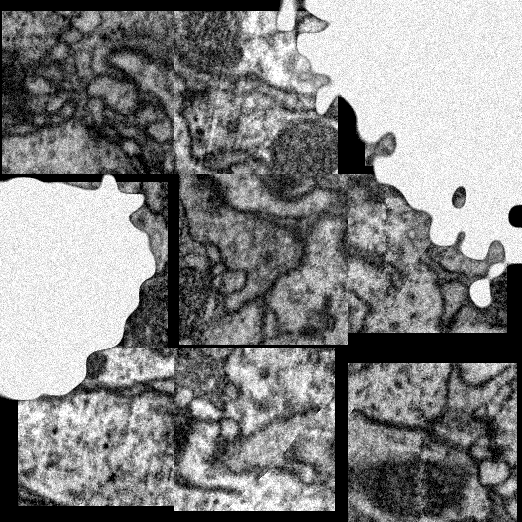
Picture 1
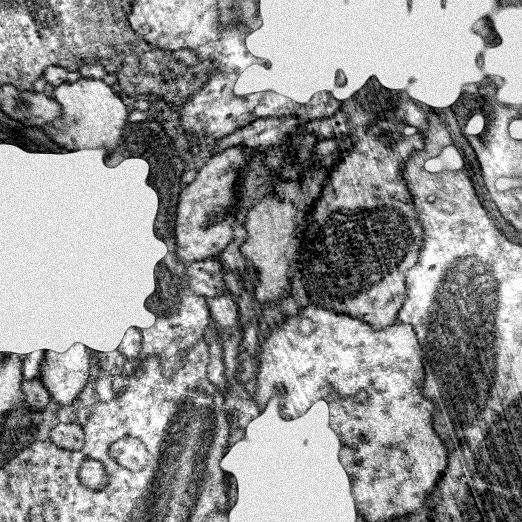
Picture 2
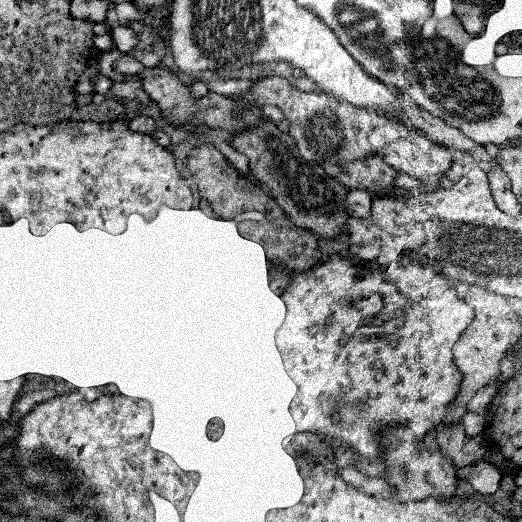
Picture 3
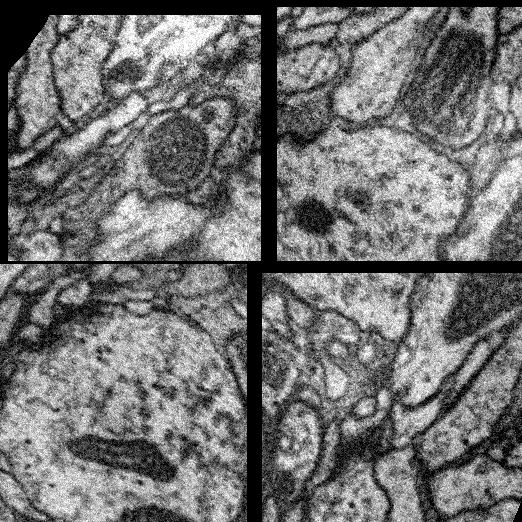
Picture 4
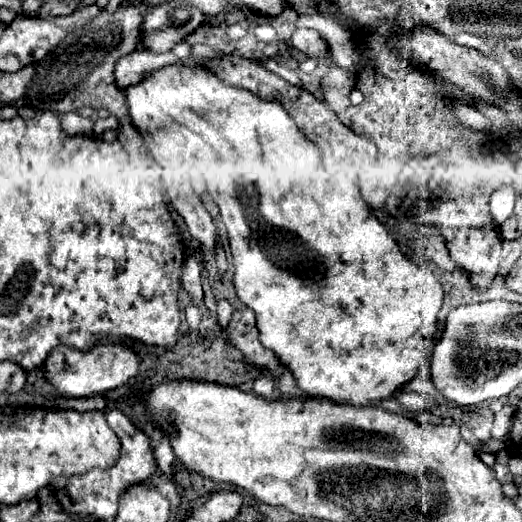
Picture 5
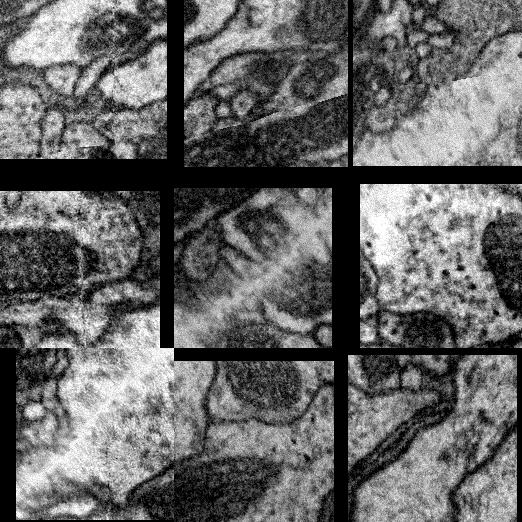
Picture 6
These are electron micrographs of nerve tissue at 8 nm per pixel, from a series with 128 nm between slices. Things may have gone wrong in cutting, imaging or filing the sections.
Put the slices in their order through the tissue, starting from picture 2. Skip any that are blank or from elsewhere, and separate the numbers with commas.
2, 6, 3, 1, 4, 5

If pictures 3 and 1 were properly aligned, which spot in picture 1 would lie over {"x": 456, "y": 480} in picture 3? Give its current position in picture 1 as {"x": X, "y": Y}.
{"x": 473, "y": 487}

